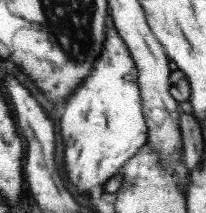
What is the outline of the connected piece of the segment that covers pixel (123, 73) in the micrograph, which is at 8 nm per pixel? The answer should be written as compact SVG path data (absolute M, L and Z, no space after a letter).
M113 17L106 18L106 28L107 41L95 68L61 111L64 169L77 194L89 197L95 185L105 189L105 184L149 141L137 64Z

